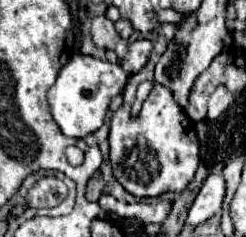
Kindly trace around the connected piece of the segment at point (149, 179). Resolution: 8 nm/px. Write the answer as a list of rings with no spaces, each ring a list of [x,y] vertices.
[[[154,34],[152,38],[154,38],[154,50],[150,54],[150,60],[138,74],[132,74],[128,78],[128,84],[122,92],[124,104],[112,114],[110,136],[108,136],[114,176],[130,194],[138,198],[160,196],[164,192],[182,192],[198,168],[198,152],[200,152],[194,122],[174,102],[172,92],[168,88],[154,84],[152,92],[142,104],[140,114],[136,118],[130,116],[130,106],[136,96],[136,86],[144,80],[154,80],[154,66],[162,56],[162,52],[166,50],[166,38],[162,34]]]

